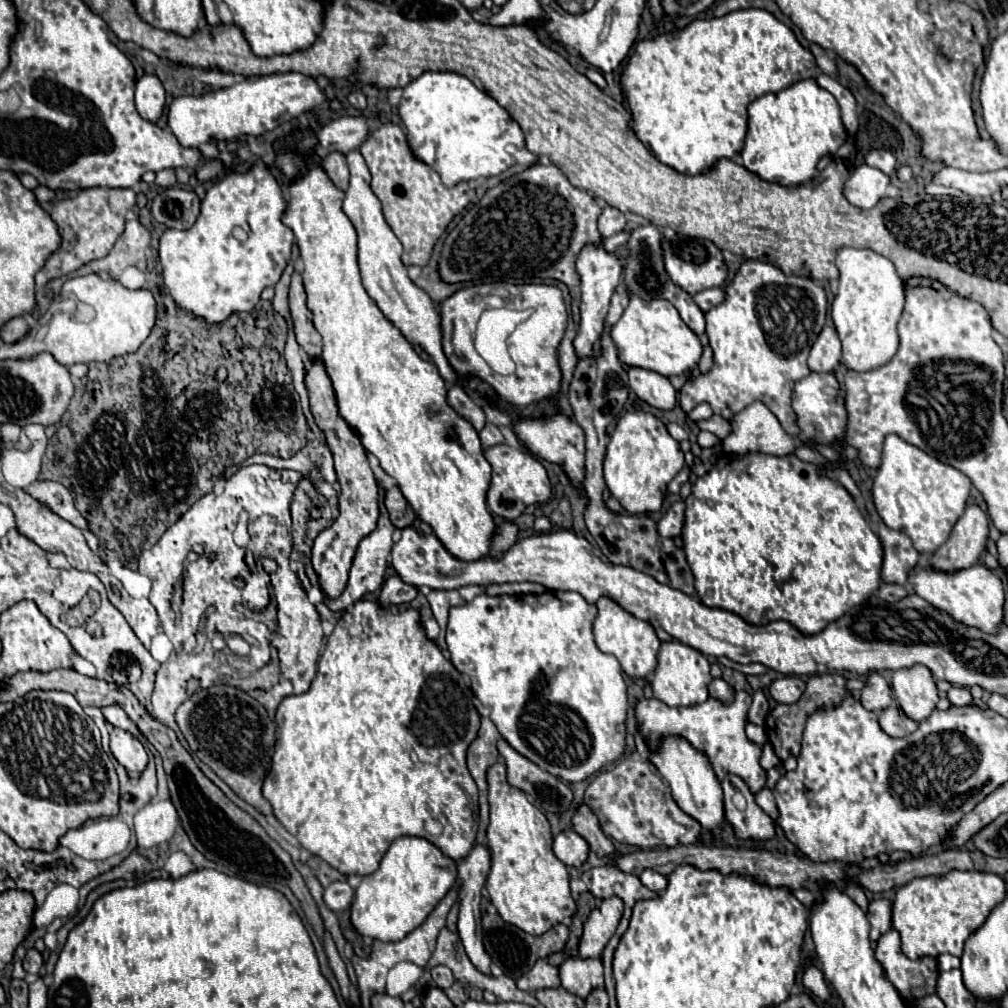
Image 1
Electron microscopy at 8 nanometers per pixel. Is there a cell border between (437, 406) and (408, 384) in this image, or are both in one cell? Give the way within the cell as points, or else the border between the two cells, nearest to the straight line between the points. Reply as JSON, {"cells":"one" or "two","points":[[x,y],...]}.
{"cells":"one","points":[[426,393]]}

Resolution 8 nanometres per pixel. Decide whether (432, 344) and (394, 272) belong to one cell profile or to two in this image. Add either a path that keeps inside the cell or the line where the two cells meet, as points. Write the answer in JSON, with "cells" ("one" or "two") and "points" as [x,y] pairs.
{"cells":"one","points":[[432,337]]}

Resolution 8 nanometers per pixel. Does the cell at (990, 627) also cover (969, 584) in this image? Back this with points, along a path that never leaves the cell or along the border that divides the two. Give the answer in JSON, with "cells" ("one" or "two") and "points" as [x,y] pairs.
{"cells":"one","points":[[978,601]]}

